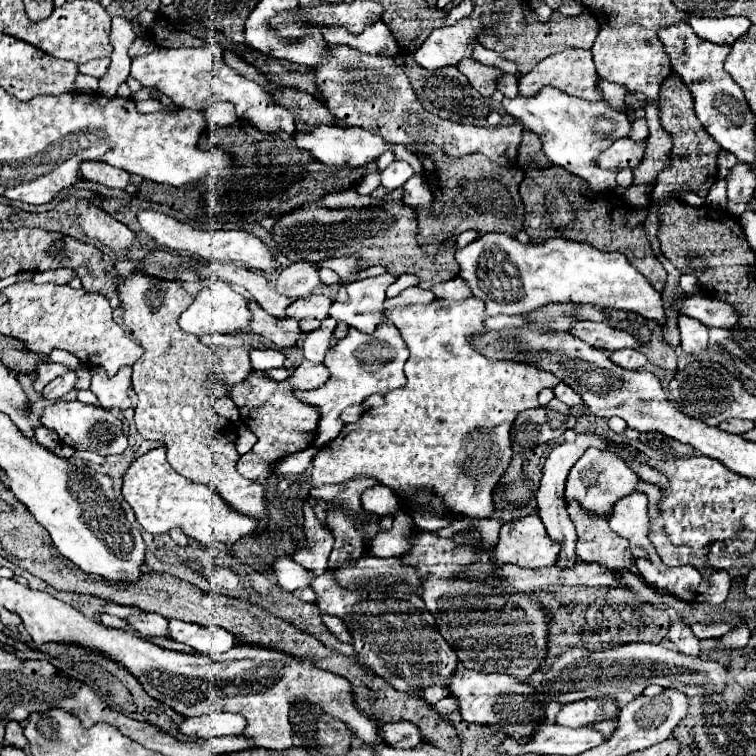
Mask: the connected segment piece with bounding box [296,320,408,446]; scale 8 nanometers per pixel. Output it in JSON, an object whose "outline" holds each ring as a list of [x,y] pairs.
{"outline":[[[382,320],[374,334],[362,334],[354,328],[350,328],[348,336],[340,340],[336,346],[332,346],[326,354],[326,368],[330,370],[330,380],[318,388],[318,390],[300,390],[296,392],[300,402],[308,402],[318,408],[320,412],[320,424],[316,428],[316,440],[314,446],[324,446],[328,440],[334,440],[342,430],[342,420],[338,418],[340,412],[352,404],[362,404],[370,394],[388,394],[390,390],[402,388],[406,384],[404,376],[404,362],[408,360],[408,348],[400,336],[400,332],[394,328],[390,320]]]}

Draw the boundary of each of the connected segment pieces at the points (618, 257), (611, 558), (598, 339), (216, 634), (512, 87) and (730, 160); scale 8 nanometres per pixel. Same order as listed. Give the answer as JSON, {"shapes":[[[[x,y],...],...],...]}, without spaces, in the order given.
{"shapes":[[[[484,234],[482,238],[474,240],[472,244],[456,250],[456,260],[460,264],[458,276],[446,282],[440,282],[431,288],[438,299],[466,300],[472,294],[484,302],[488,316],[498,314],[528,314],[538,310],[546,304],[592,304],[602,310],[616,308],[624,312],[636,312],[646,320],[654,320],[658,326],[666,324],[664,308],[662,308],[662,294],[652,288],[652,284],[626,260],[620,252],[600,252],[586,242],[572,242],[562,238],[552,238],[542,244],[522,244],[512,240],[508,234]]],[[[576,502],[568,503],[566,510],[570,520],[574,522],[574,528],[578,534],[576,556],[580,562],[598,562],[612,570],[626,570],[640,556],[648,556],[648,552],[644,552],[644,548],[628,548],[628,540],[624,540],[622,536],[616,536],[616,532],[612,532],[612,528],[608,528],[608,516],[592,516],[590,512],[584,512],[584,508],[580,508],[580,504],[576,504]]],[[[576,322],[570,328],[570,334],[584,340],[586,344],[592,344],[596,348],[604,348],[610,352],[620,350],[620,348],[636,348],[644,352],[644,346],[634,336],[630,336],[628,332],[610,328],[604,322]]],[[[170,620],[168,622],[168,638],[174,642],[188,644],[196,652],[214,656],[218,652],[226,652],[234,646],[234,634],[230,634],[224,628],[210,628],[210,626],[198,626],[190,622]]],[[[502,76],[498,80],[498,90],[506,96],[506,98],[512,98],[512,96],[518,96],[518,76]]],[[[720,150],[720,154],[718,154],[718,176],[724,180],[726,174],[730,172],[730,168],[732,168],[734,164],[738,164],[738,160],[736,160],[732,154]]]]}

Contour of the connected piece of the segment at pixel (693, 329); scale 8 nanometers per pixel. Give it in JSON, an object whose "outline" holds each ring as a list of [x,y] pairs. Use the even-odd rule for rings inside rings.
{"outline":[[[680,314],[678,316],[678,328],[680,328],[680,334],[682,334],[682,344],[680,346],[686,354],[702,352],[710,346],[708,344],[708,328],[700,320],[694,320],[690,316]]]}

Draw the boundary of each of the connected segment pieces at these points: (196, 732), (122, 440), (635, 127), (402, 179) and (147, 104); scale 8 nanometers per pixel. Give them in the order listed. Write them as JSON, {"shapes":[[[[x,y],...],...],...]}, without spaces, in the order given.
{"shapes":[[[[214,712],[200,718],[184,718],[178,732],[190,738],[214,738],[214,736],[236,736],[246,728],[246,720],[240,714]]],[[[60,400],[60,402],[54,402],[44,408],[44,416],[40,422],[46,428],[54,430],[64,444],[68,444],[76,450],[90,450],[90,452],[96,452],[102,456],[110,456],[110,454],[122,454],[128,446],[122,422],[110,410],[104,410],[100,406],[82,404],[78,400],[74,400],[74,402]]],[[[634,120],[634,124],[632,124],[632,132],[628,134],[628,138],[632,138],[632,140],[636,140],[636,142],[646,142],[648,140],[648,124],[646,124],[646,120]]],[[[394,160],[384,172],[380,172],[380,186],[386,190],[396,190],[406,184],[406,180],[412,176],[412,168],[408,162],[398,162]]],[[[144,100],[144,102],[136,102],[136,110],[140,114],[150,114],[150,112],[164,112],[164,106],[158,100]]]]}

